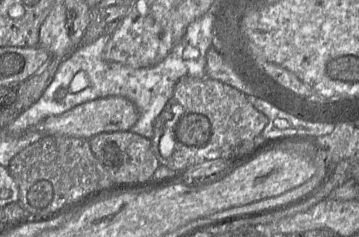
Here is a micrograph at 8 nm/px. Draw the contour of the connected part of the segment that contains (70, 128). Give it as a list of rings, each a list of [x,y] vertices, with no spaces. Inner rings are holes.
[[[108,96],[79,104],[67,112],[43,119],[35,128],[44,136],[59,135],[84,139],[105,132],[128,131],[139,118],[137,107],[122,96]]]

